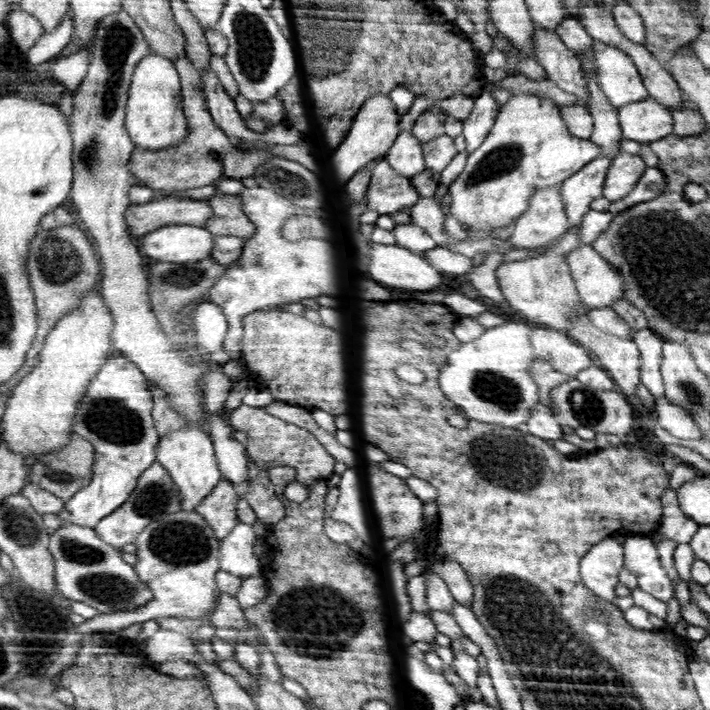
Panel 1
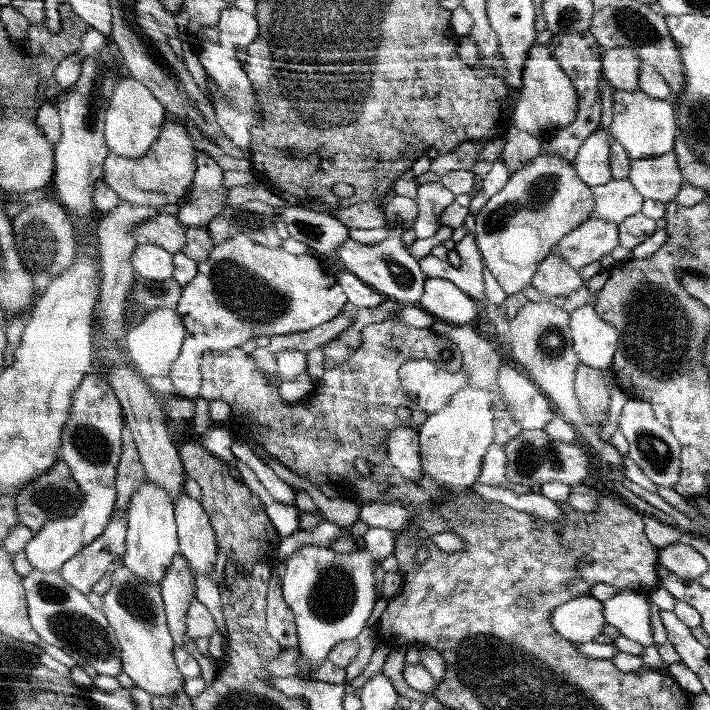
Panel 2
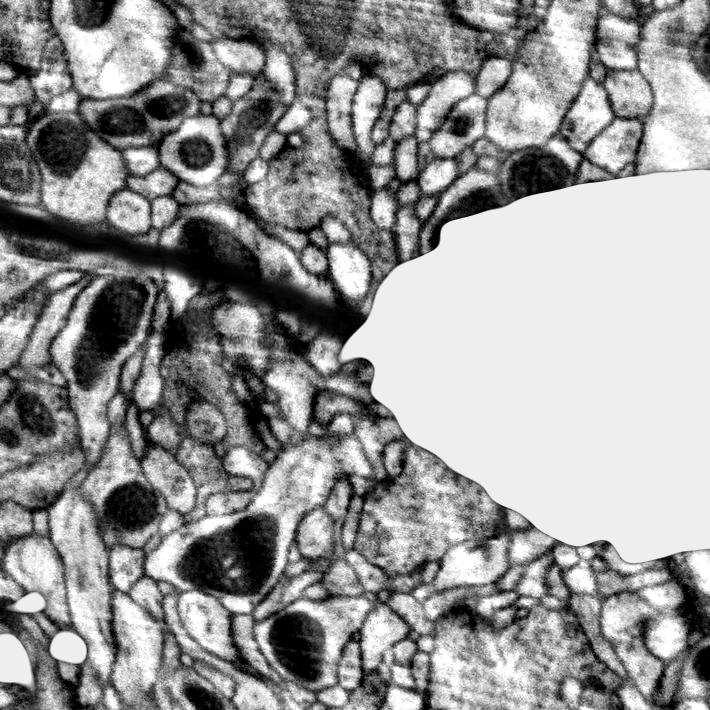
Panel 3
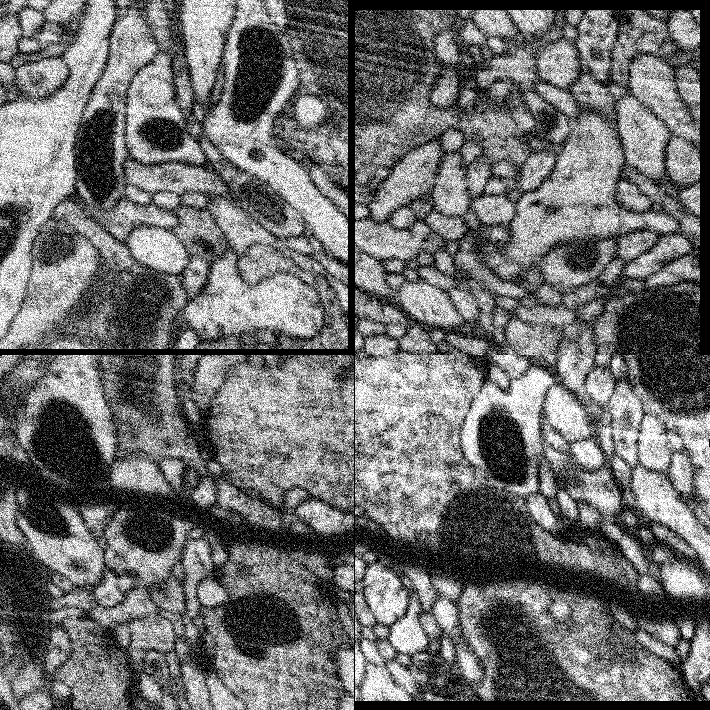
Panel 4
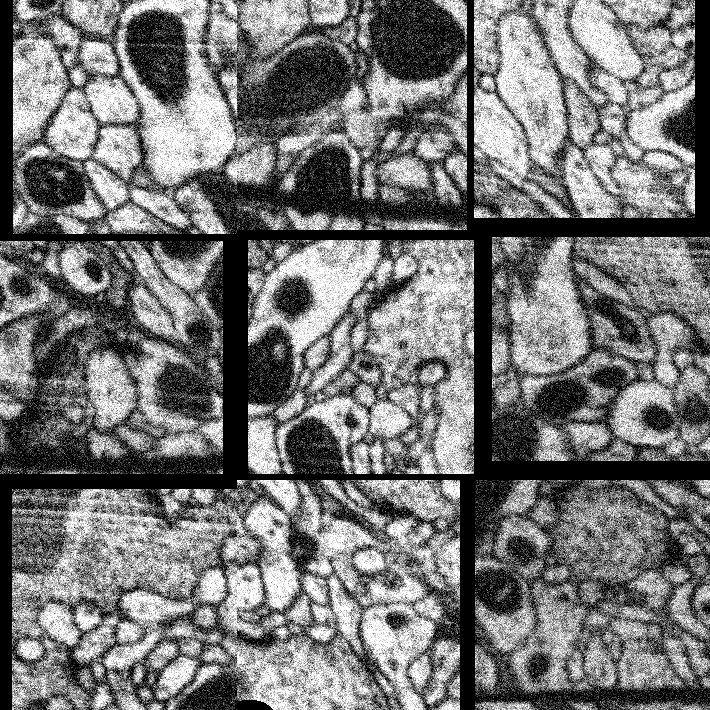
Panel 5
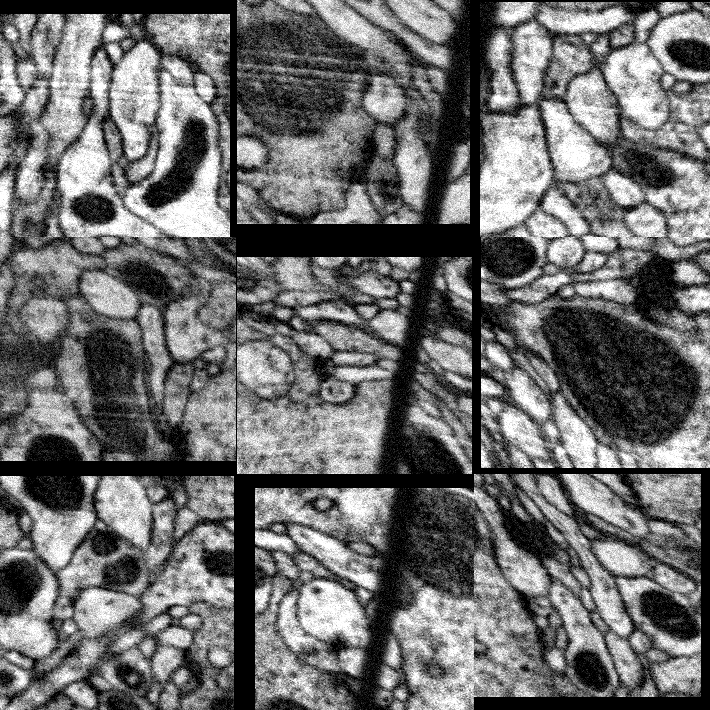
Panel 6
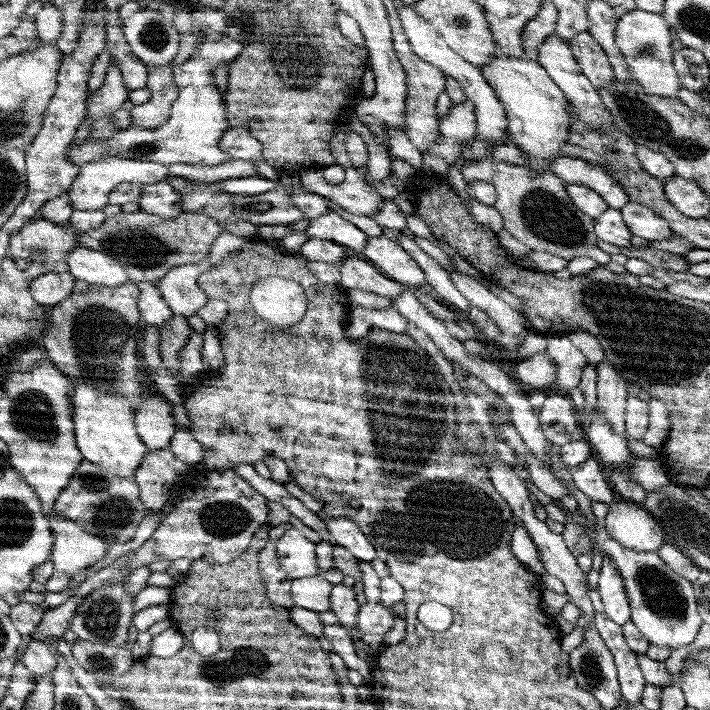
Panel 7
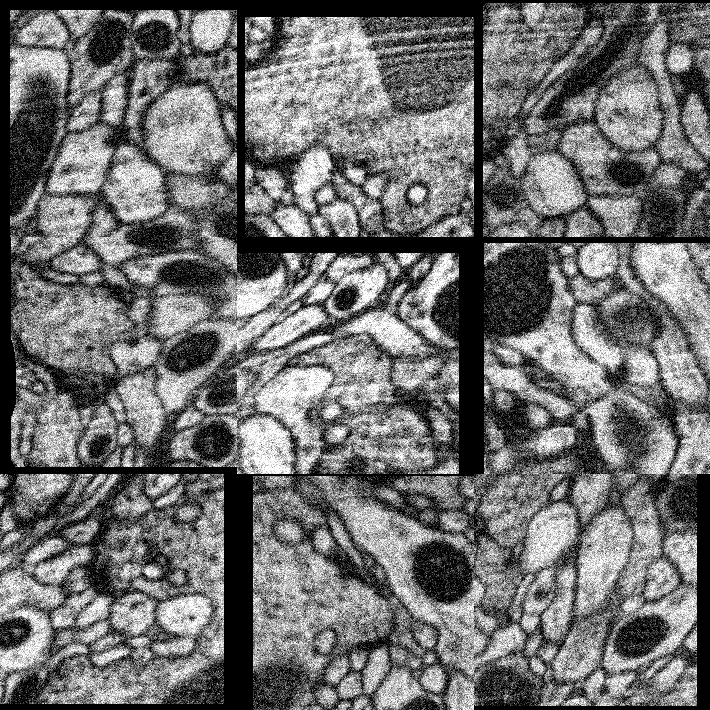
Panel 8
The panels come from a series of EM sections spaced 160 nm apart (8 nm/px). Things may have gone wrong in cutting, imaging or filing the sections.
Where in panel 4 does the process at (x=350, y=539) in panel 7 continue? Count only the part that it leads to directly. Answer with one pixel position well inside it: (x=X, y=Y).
(x=332, y=525)

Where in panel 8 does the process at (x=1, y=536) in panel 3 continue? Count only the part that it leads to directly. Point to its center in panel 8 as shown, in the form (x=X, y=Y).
(x=660, y=580)

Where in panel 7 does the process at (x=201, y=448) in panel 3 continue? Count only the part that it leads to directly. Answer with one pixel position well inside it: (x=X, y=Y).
(x=266, y=669)

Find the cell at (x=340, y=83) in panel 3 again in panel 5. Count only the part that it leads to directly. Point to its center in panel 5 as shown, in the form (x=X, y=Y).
(x=57, y=620)

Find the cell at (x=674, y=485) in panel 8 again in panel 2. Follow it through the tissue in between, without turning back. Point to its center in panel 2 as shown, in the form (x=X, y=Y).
(x=55, y=496)

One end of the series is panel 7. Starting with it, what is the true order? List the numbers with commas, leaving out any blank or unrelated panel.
7, 6, 4, 1, 2, 8, 5, 3

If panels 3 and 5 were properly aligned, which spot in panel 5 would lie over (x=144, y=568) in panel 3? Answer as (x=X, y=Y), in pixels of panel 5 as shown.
(x=602, y=139)

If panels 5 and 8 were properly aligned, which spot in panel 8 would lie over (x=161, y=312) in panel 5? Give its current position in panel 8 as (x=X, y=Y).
(x=266, y=336)

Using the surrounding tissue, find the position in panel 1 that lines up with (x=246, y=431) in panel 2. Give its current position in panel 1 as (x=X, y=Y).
(x=300, y=392)

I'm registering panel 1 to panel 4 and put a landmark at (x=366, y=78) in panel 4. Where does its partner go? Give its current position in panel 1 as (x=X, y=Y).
(x=317, y=33)

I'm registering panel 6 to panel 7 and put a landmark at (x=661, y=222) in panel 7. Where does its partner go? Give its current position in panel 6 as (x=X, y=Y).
(x=626, y=244)

